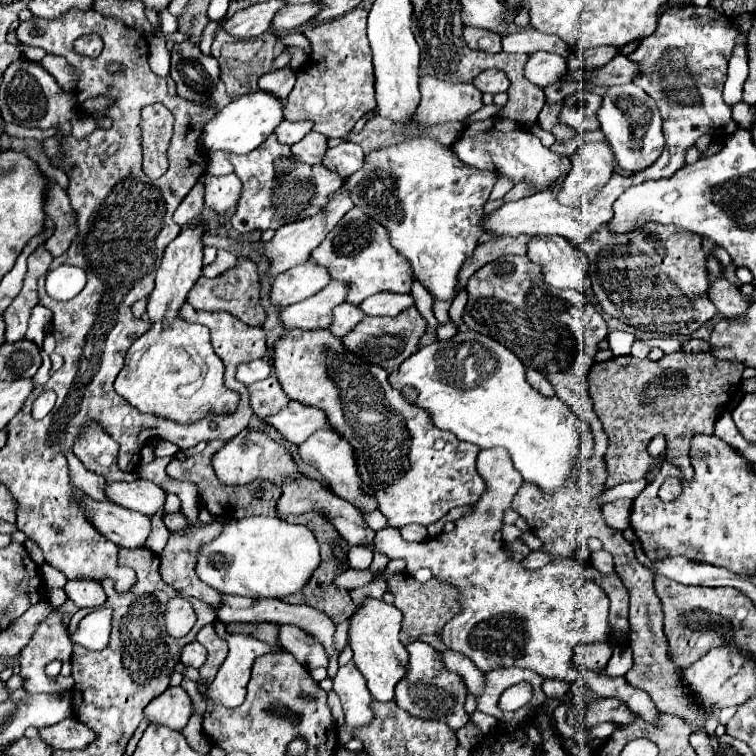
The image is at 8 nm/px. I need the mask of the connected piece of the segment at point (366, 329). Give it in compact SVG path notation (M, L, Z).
M411 307L401 311L401 315L395 315L395 317L365 317L353 331L349 331L343 337L343 343L361 359L391 371L391 369L397 369L411 353L417 351L417 343L419 343L419 337L425 333L425 327L427 327L425 319L419 315L415 307Z

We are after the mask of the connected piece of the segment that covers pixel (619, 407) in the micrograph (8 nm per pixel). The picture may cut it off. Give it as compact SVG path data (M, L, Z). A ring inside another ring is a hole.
M679 351L665 355L661 361L625 355L595 363L589 373L589 395L603 431L609 437L605 487L643 479L653 463L647 445L657 435L663 435L667 441L665 461L679 467L685 479L691 479L693 465L689 463L689 441L695 433L713 433L715 421L739 393L743 369L743 363L717 361L717 357L707 351Z

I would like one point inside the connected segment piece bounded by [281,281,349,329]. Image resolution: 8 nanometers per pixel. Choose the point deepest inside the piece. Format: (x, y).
(316, 312)

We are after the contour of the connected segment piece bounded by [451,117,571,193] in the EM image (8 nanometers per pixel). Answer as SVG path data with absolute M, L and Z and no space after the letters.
M489 117L485 121L471 121L461 137L453 143L453 153L461 159L461 163L475 167L479 171L493 171L499 179L509 179L513 185L529 183L533 191L541 191L555 183L557 177L567 175L571 163L567 157L553 153L549 147L541 143L527 127L513 123L511 119Z

